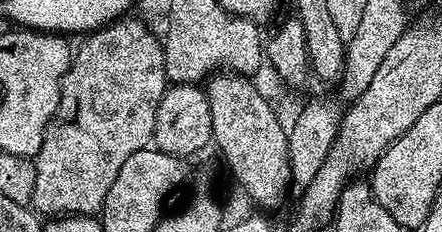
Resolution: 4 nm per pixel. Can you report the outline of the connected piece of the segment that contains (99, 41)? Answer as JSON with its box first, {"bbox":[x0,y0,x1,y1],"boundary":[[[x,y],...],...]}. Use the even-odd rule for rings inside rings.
{"bbox":[31,16,167,216],"boundary":[[[125,16],[116,22],[110,22],[108,26],[102,26],[100,30],[94,30],[88,35],[89,38],[81,47],[76,47],[72,55],[69,71],[63,76],[61,81],[61,99],[57,105],[57,111],[53,113],[52,120],[47,124],[43,144],[39,152],[35,155],[35,196],[31,206],[38,215],[41,216],[68,216],[71,214],[96,215],[101,209],[103,200],[107,192],[111,192],[111,184],[115,184],[115,176],[119,176],[119,168],[123,168],[123,163],[135,152],[146,149],[152,143],[153,129],[155,128],[155,112],[159,112],[159,100],[167,89],[167,79],[165,77],[165,48],[160,37],[157,38],[144,26],[146,23],[140,17]]]}

